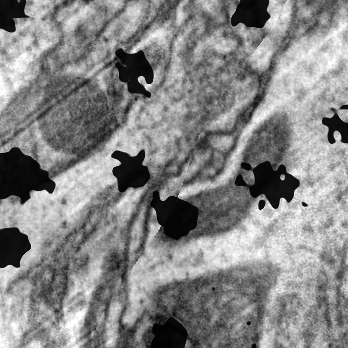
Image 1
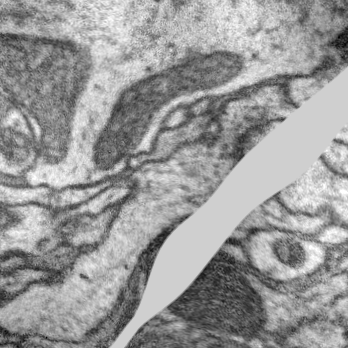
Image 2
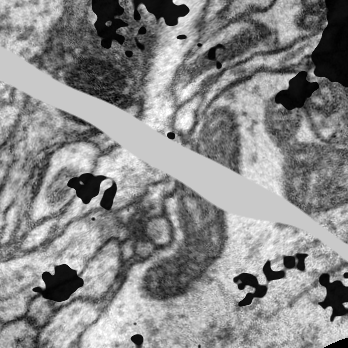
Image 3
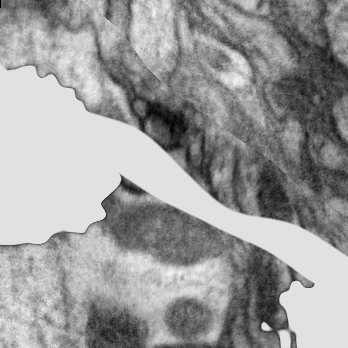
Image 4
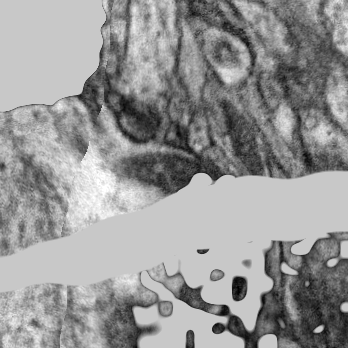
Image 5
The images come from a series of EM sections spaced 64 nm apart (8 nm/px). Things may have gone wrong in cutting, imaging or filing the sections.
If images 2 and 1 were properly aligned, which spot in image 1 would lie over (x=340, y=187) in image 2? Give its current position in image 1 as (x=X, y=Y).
(x=217, y=16)

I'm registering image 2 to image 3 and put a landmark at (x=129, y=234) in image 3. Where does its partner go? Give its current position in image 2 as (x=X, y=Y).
(x=212, y=121)

